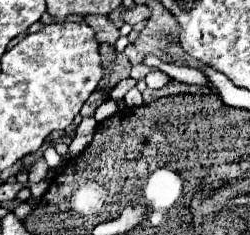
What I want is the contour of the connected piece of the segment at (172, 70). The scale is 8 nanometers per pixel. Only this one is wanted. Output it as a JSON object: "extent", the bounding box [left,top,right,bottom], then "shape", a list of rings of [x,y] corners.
{"extent":[145,55,211,87],"shape":[[[147,55],[147,57],[145,57],[145,65],[160,69],[176,81],[211,87],[211,83],[206,76],[197,69],[169,64],[163,62],[159,57],[155,57],[155,55]]]}

